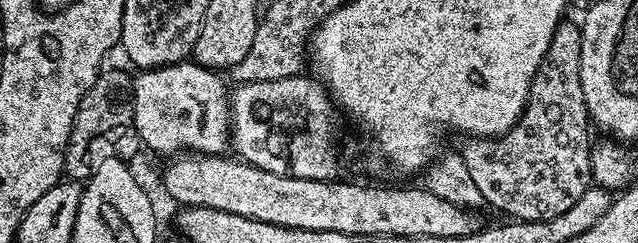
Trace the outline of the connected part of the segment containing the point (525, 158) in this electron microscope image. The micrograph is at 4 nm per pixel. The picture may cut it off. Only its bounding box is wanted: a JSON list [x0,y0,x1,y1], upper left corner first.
[459,21,593,223]

